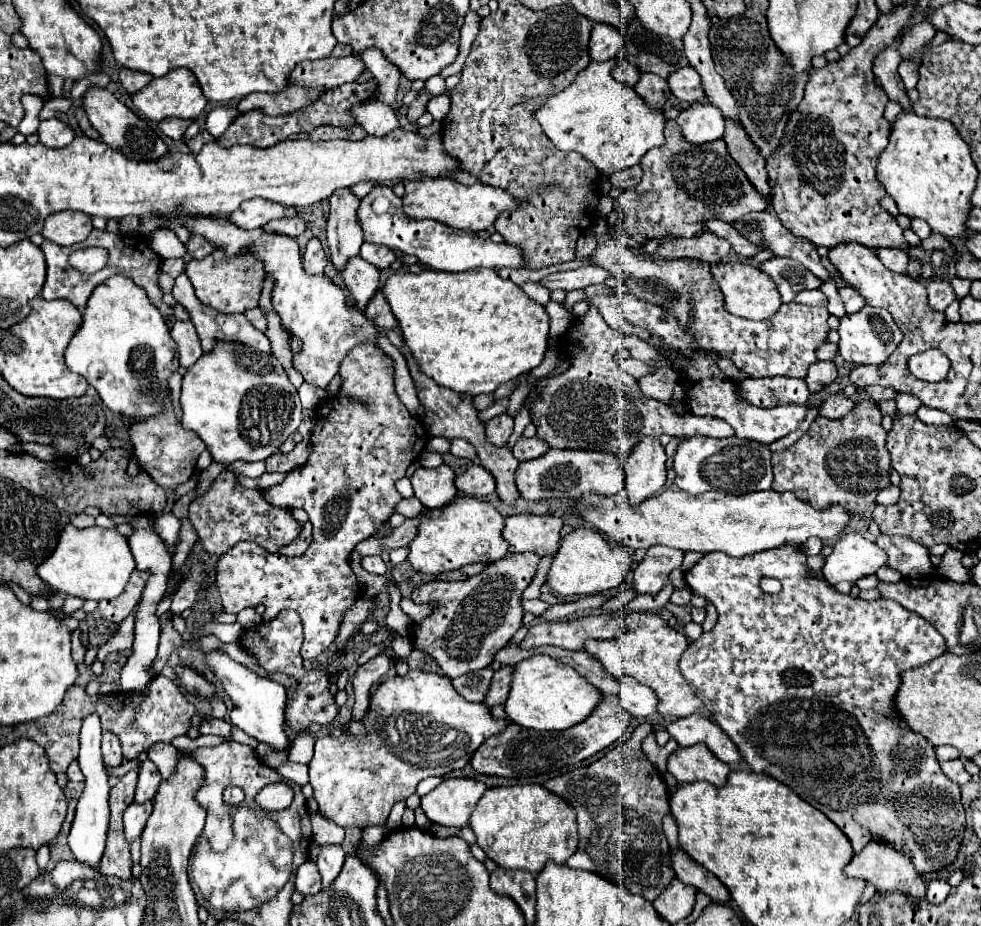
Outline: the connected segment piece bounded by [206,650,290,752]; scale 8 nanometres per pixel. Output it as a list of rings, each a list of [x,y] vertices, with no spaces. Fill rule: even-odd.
[[[212,650],[206,654],[208,666],[216,674],[216,678],[222,682],[224,690],[230,694],[234,702],[234,710],[230,712],[232,724],[242,728],[248,736],[256,738],[258,742],[270,746],[276,752],[286,752],[290,748],[290,738],[286,736],[284,728],[284,708],[286,708],[286,690],[282,684],[272,682],[268,678],[260,678],[254,672],[250,672],[246,666],[234,662],[224,652]]]

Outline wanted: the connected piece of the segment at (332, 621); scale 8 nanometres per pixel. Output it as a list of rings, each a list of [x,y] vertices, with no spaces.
[[[358,344],[340,364],[342,376],[342,394],[340,398],[326,400],[320,408],[316,408],[314,430],[312,430],[312,454],[308,456],[304,466],[296,466],[286,472],[286,478],[262,490],[262,496],[272,506],[282,508],[302,508],[306,510],[312,522],[312,544],[302,556],[288,557],[278,553],[270,553],[258,544],[238,542],[232,546],[220,560],[216,572],[216,586],[222,596],[222,606],[226,612],[236,612],[246,606],[264,604],[266,612],[262,614],[262,622],[270,622],[278,616],[280,610],[296,610],[302,618],[304,626],[304,660],[316,660],[336,638],[336,628],[340,626],[340,618],[352,602],[360,596],[360,584],[348,564],[350,552],[358,542],[374,536],[380,526],[388,522],[388,518],[396,512],[394,506],[402,500],[394,482],[406,476],[406,468],[420,456],[428,442],[428,434],[424,426],[408,412],[408,408],[400,402],[394,388],[394,360],[384,354],[374,344]]]

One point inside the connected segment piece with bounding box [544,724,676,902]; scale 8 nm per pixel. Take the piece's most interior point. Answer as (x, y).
(620, 800)

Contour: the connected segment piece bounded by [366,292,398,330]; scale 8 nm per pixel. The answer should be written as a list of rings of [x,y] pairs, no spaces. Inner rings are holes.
[[[376,292],[376,298],[372,298],[372,302],[368,304],[368,310],[366,310],[366,318],[374,322],[374,326],[378,330],[394,330],[398,326],[390,306],[384,302],[382,294]]]

